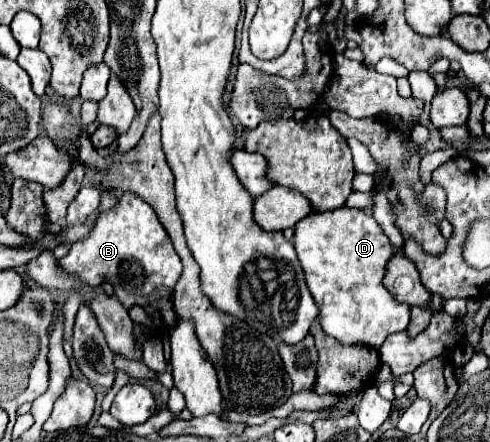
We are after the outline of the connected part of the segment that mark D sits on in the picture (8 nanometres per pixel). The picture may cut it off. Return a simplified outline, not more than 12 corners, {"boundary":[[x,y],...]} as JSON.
{"boundary":[[340,207],[296,225],[322,329],[378,349],[410,307],[382,285],[394,249]]}

